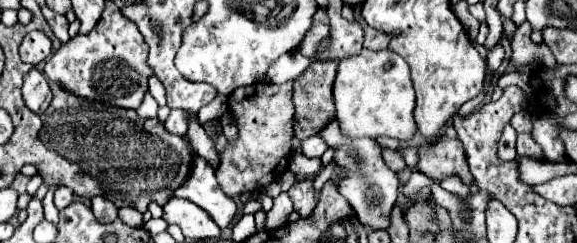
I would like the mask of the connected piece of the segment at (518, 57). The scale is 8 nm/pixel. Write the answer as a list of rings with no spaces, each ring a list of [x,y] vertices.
[[[528,21],[517,26],[511,42],[512,56],[510,64],[513,66],[527,65],[536,60],[547,65],[547,67],[554,67],[557,62],[549,47],[545,43],[533,43],[530,38],[531,33],[532,28]]]

